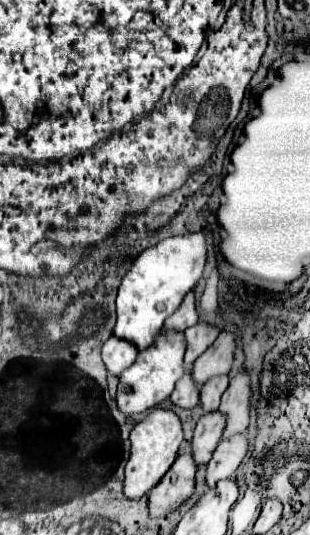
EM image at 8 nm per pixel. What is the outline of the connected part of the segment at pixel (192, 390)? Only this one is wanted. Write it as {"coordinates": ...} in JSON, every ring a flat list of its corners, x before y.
{"coordinates":[[186,373,180,381,178,381,178,387,174,389,174,393,170,395,170,403,172,405,178,405,182,409,192,409,198,405,198,387,196,383,192,383,192,377,190,373]]}

